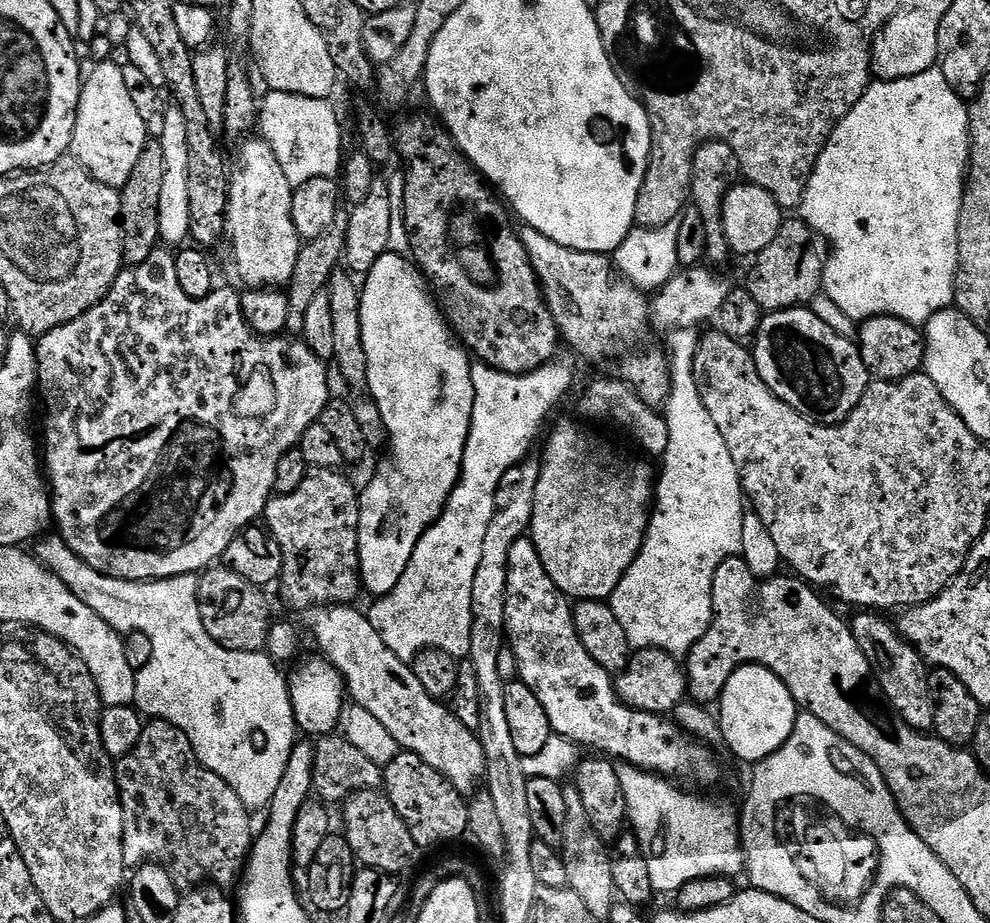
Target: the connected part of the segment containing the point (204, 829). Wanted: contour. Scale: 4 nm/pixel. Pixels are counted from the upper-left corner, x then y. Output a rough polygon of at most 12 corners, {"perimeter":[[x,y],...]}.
{"perimeter":[[190,738],[121,760],[124,863],[243,869],[250,809]]}

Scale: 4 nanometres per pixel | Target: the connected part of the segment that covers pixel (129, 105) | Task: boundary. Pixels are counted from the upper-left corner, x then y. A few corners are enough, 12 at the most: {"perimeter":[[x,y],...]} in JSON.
{"perimeter":[[119,63],[83,77],[71,155],[120,190],[150,139]]}

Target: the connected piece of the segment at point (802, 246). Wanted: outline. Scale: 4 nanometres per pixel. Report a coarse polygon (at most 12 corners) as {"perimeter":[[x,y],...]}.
{"perimeter":[[799,218],[751,261],[764,314],[811,305],[825,245]]}

